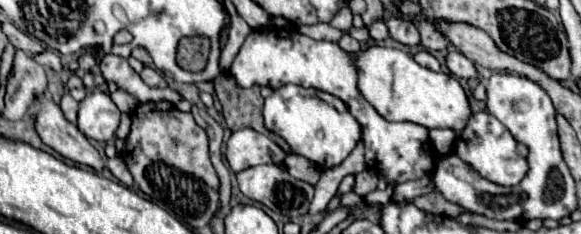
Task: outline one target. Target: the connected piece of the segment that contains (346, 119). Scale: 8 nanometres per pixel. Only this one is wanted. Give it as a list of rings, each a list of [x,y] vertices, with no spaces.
[[[284,85],[266,97],[264,123],[268,131],[280,135],[290,145],[292,153],[308,157],[320,169],[340,165],[360,141],[360,125],[342,101],[318,89],[304,89],[298,85]]]

